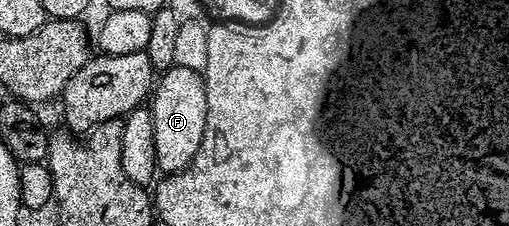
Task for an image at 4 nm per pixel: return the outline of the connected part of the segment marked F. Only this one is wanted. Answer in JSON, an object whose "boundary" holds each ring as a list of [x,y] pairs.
{"boundary":[[[176,66],[164,69],[151,92],[151,111],[158,173],[182,172],[191,158],[195,158],[195,150],[199,150],[199,142],[203,142],[203,130],[207,126],[204,75]]]}

